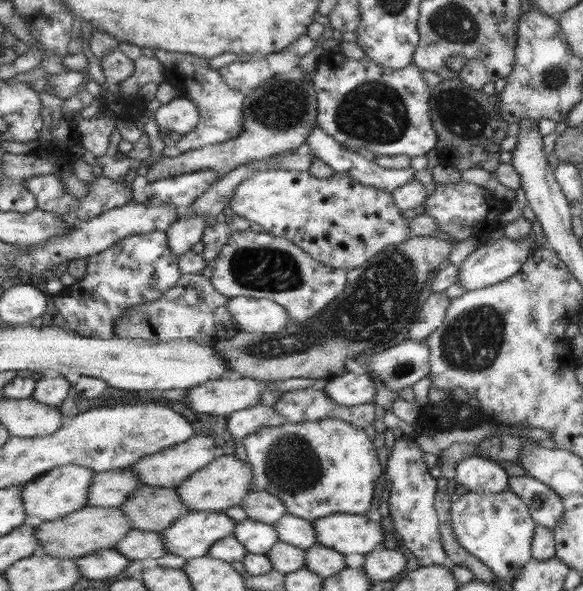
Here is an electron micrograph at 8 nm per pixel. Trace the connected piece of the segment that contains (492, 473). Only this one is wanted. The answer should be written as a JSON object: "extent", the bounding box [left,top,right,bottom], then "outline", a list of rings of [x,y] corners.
{"extent":[454,454,508,494],"outline":[[[473,454],[456,463],[454,479],[460,489],[478,494],[498,494],[508,490],[506,470],[499,463]]]}

